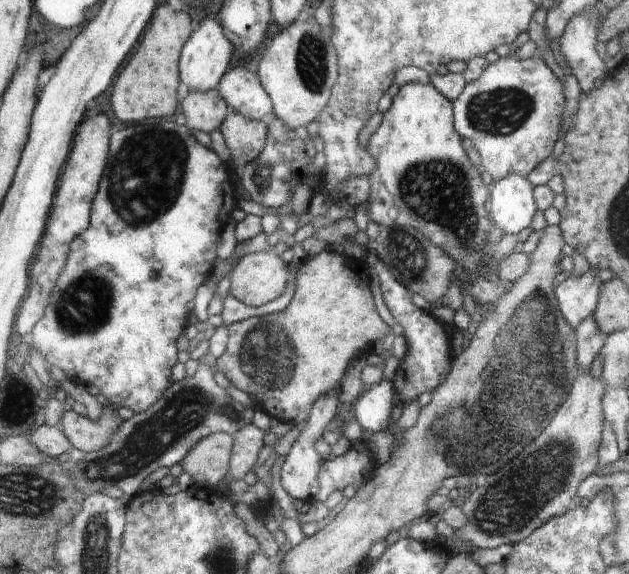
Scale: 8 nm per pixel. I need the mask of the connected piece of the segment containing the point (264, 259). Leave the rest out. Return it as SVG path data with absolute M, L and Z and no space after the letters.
M273 249L247 253L233 268L229 295L258 307L279 298L287 288L289 269Z

